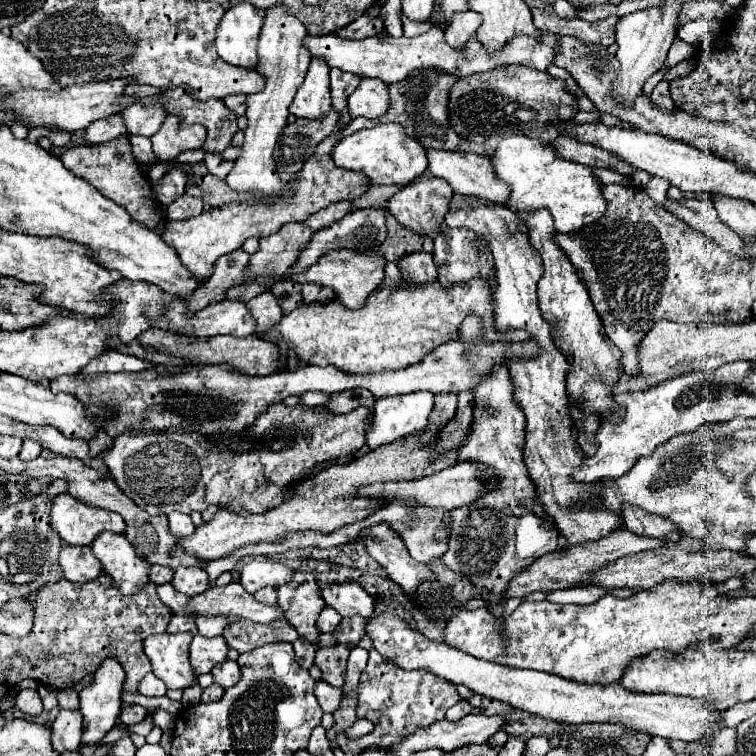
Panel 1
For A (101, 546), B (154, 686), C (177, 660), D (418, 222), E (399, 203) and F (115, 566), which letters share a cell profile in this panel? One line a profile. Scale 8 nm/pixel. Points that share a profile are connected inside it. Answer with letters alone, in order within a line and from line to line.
A F
B
C
D E

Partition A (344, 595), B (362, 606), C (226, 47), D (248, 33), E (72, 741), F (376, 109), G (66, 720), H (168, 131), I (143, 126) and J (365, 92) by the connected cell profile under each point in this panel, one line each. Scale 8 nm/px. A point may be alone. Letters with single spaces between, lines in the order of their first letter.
A B
C D
E G
F J
H
I

